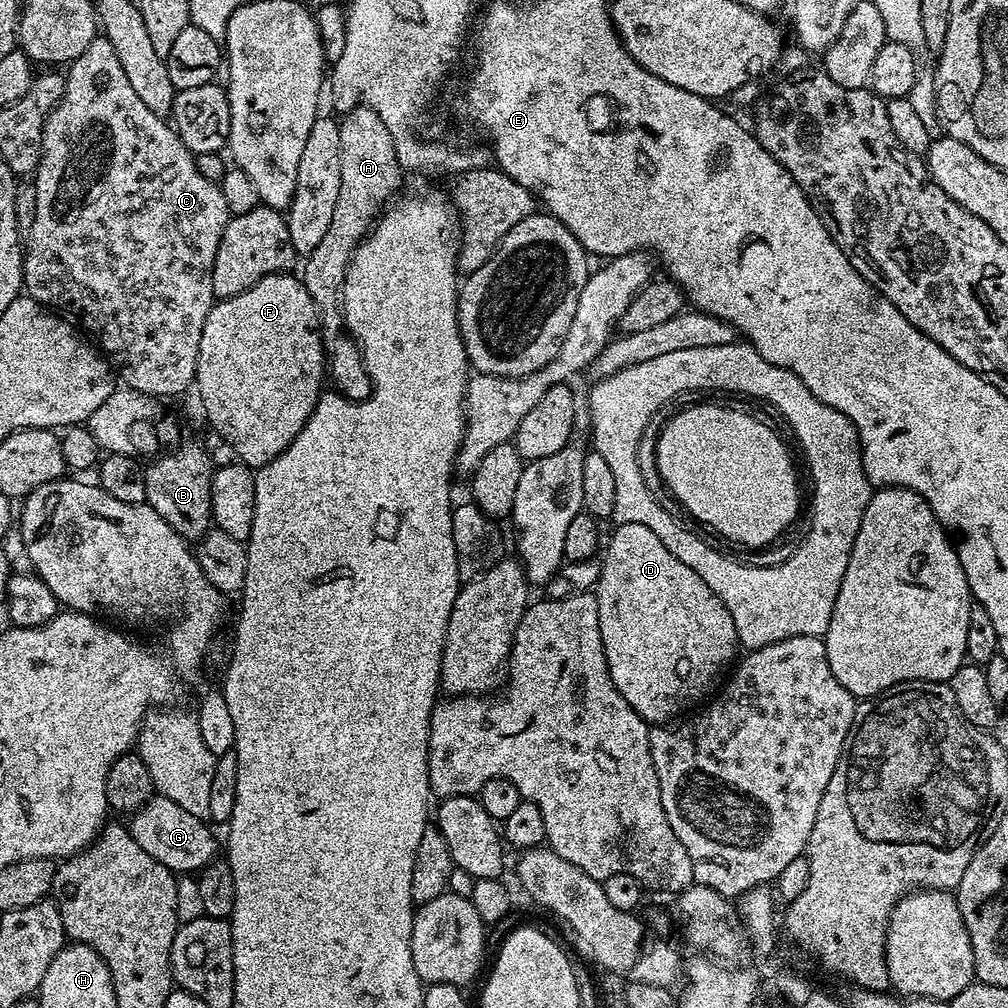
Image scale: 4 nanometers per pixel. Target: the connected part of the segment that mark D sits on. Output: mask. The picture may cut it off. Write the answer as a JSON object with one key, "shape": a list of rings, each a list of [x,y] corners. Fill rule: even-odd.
{"shape":[[[630,522],[616,524],[613,529],[612,537],[609,540],[607,537],[604,556],[602,552],[600,581],[594,589],[606,666],[618,694],[630,702],[643,720],[652,726],[667,724],[699,705],[709,695],[707,692],[719,678],[720,671],[737,659],[734,618],[730,618],[730,610],[722,606],[718,594],[714,594],[690,566],[678,562],[648,527]]]}

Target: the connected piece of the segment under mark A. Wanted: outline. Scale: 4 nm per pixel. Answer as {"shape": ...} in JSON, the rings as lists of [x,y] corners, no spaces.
{"shape":[[[351,108],[343,113],[339,126],[342,182],[338,186],[338,203],[334,205],[334,214],[322,242],[318,242],[318,246],[314,246],[312,253],[303,261],[302,279],[310,298],[314,298],[316,311],[323,317],[322,335],[330,361],[330,380],[336,383],[333,384],[335,391],[348,400],[367,400],[372,395],[372,378],[364,368],[361,349],[342,327],[341,317],[337,315],[338,301],[342,296],[344,275],[352,252],[365,239],[385,205],[401,191],[402,158],[396,153],[390,130],[386,130],[382,118],[378,118],[372,108]]]}

